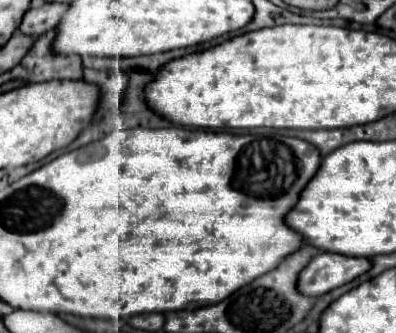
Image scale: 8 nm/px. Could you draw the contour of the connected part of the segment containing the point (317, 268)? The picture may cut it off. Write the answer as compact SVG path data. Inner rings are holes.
M318 253L300 273L298 289L308 297L320 297L336 287L342 287L372 267L366 257L346 257L338 253Z

